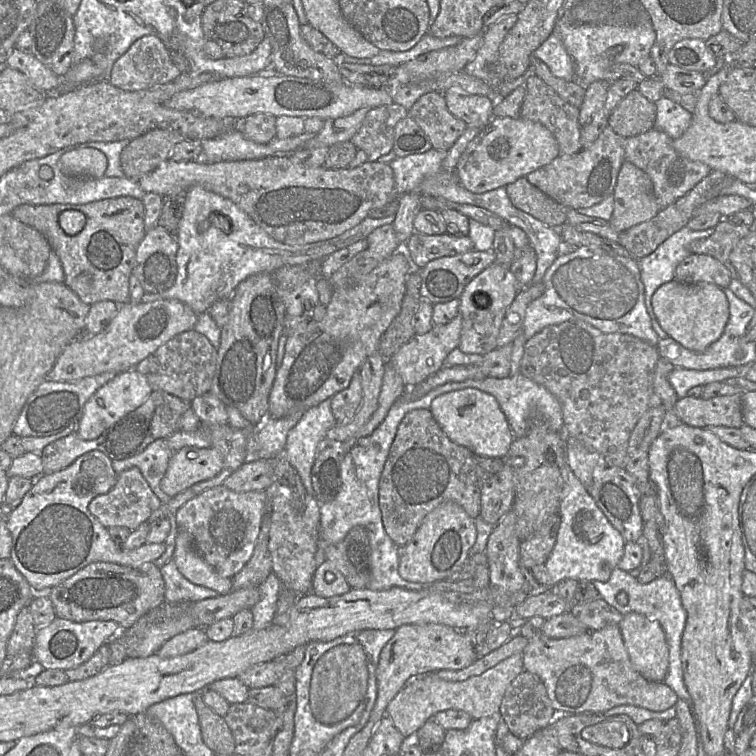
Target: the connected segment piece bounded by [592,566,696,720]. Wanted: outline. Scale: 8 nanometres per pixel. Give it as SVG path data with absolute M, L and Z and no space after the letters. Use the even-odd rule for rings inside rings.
M617 566L612 571L608 581L601 582L595 580L592 583L599 592L600 597L618 610L622 615L630 612L637 612L660 623L665 632L666 642L669 649L669 668L663 683L668 685L676 693L678 698L683 699L688 704L693 719L695 720L696 712L694 703L683 678L681 643L687 620L687 612L682 605L680 593L669 574L662 575L650 583L642 584L636 579L639 573L640 569L634 569L627 572ZM621 591L626 592L628 595L628 602L626 605L621 605L617 602L617 594Z

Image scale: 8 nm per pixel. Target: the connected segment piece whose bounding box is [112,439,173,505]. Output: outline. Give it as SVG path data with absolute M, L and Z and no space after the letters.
M157 439L137 455L112 461L112 467L117 474L137 467L152 492L161 501L161 505L165 505L171 497L162 491L160 481L166 472L172 454L173 451L168 448L165 439Z

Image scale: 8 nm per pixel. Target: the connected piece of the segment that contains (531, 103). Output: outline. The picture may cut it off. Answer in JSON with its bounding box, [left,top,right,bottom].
[521,75,583,155]

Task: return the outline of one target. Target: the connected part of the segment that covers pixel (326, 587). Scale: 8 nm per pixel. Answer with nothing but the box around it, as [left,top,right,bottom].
[310,560,350,598]

